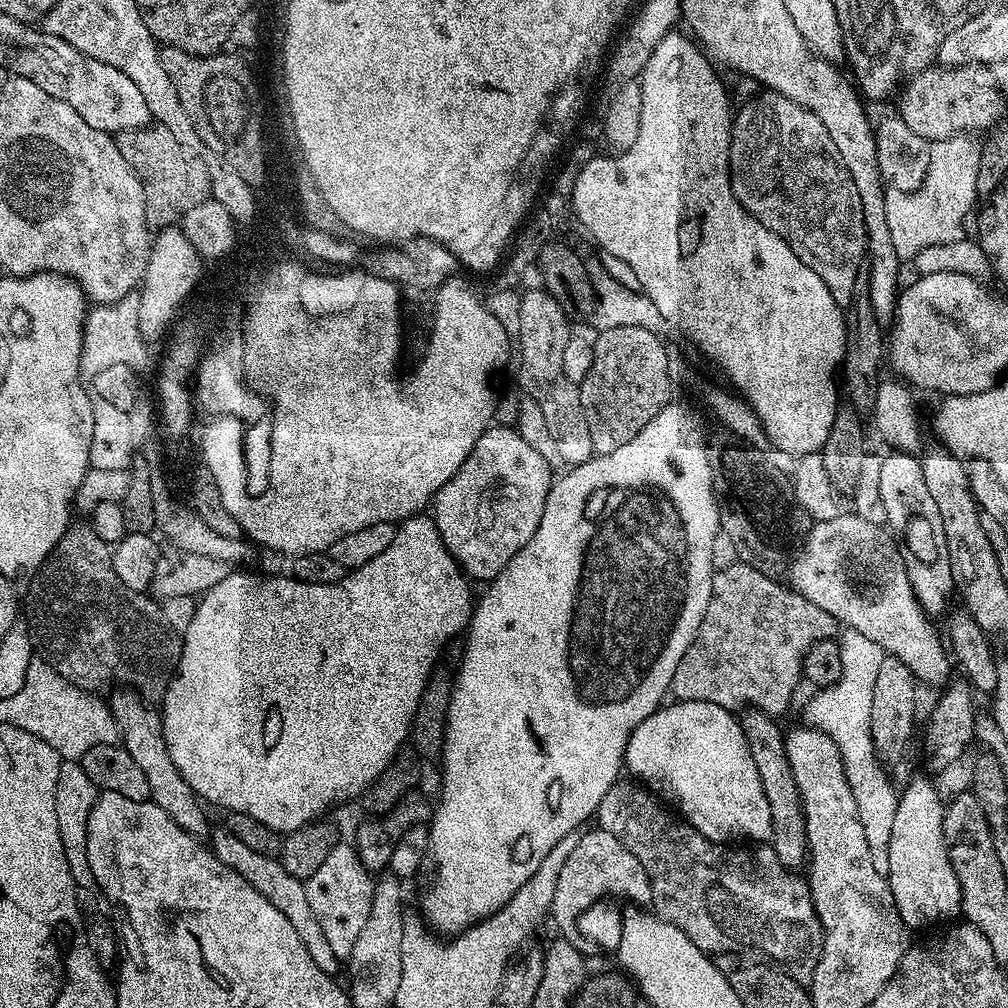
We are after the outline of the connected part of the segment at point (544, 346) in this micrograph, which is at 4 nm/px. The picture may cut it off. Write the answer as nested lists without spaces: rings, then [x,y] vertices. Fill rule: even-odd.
[[[543,288],[538,290],[527,290],[520,296],[520,309],[518,310],[518,343],[520,343],[520,365],[516,368],[516,380],[520,383],[523,395],[527,399],[538,402],[542,414],[546,414],[546,430],[554,438],[558,445],[558,454],[562,454],[564,464],[575,466],[591,460],[594,453],[590,442],[589,431],[586,428],[585,415],[582,412],[582,403],[579,398],[578,385],[566,378],[562,370],[562,352],[569,339],[574,335],[570,327],[568,315],[558,306],[558,302],[549,292]]]

